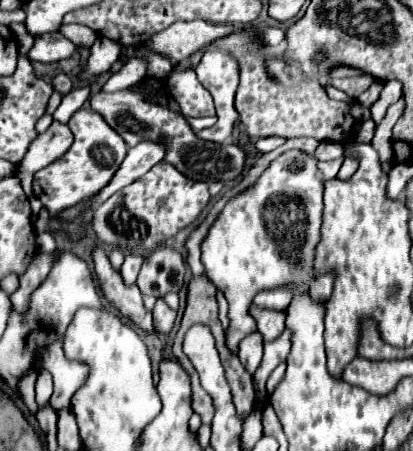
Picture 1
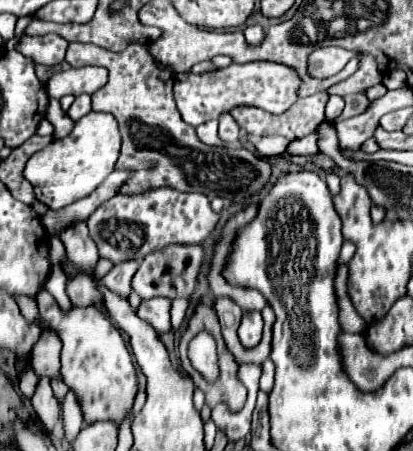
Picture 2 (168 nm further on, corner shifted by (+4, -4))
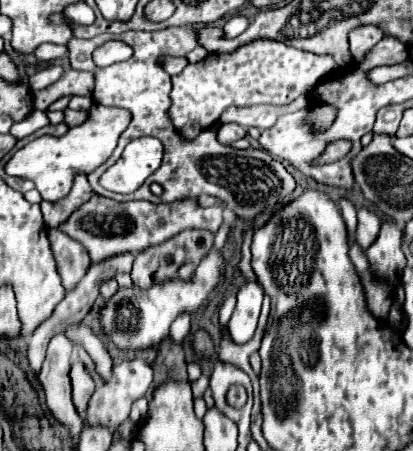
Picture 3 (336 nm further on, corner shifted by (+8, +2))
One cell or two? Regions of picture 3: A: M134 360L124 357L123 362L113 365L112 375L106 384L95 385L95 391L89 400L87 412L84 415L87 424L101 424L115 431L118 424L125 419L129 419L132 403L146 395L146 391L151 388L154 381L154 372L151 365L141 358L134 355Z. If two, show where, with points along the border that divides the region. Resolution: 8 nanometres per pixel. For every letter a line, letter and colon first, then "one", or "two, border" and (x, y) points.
A: one

